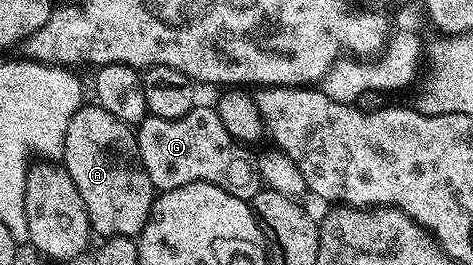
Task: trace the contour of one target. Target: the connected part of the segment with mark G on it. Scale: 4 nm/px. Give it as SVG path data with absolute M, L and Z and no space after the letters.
M198 104L187 115L179 119L159 119L152 115L146 116L135 129L137 135L137 155L141 159L141 166L147 171L154 190L164 191L183 187L187 183L202 181L211 183L215 187L223 187L227 195L235 195L235 199L252 202L263 187L258 158L248 153L246 146L227 135L227 127L223 127L223 119L219 119L216 108Z

